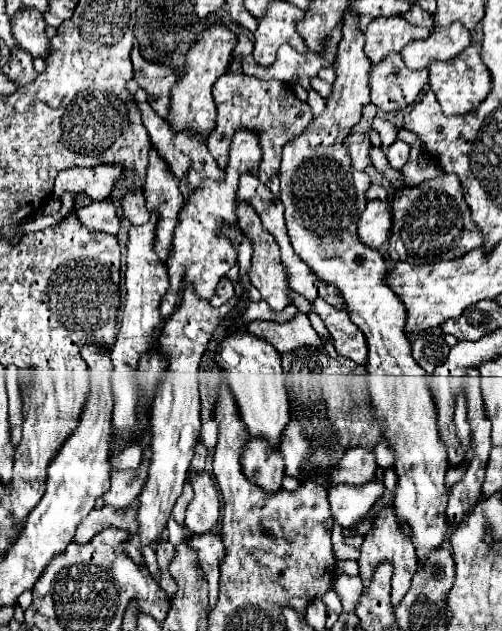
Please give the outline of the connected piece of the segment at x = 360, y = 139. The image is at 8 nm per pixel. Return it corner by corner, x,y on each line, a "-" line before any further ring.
351,134
347,138
347,148
349,148
349,154
353,158
355,170
365,170
367,166
371,166
371,158
369,158
371,140
367,134

